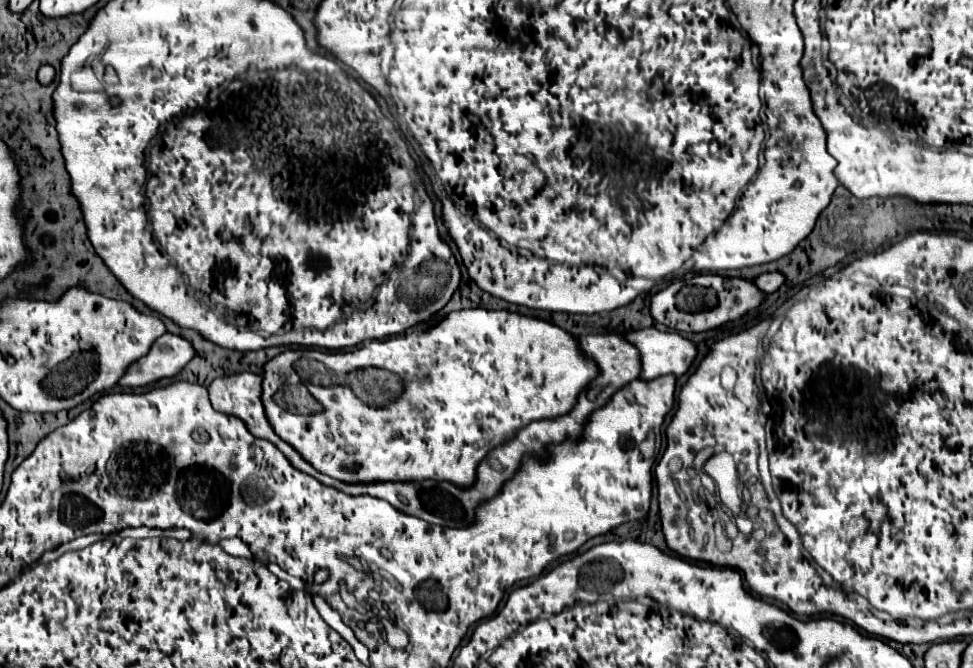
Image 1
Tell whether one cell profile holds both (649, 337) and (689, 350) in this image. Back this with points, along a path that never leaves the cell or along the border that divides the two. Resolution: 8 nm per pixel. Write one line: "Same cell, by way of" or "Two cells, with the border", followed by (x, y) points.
Same cell, by way of (669, 341)

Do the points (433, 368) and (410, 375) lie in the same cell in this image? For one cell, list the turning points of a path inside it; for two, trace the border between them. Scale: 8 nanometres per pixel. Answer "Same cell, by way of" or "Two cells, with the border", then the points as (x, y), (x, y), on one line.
Same cell, by way of (422, 372)

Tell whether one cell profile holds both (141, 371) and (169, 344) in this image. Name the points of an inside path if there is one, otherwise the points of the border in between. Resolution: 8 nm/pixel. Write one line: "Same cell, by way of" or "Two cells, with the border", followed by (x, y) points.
Same cell, by way of (158, 356)

